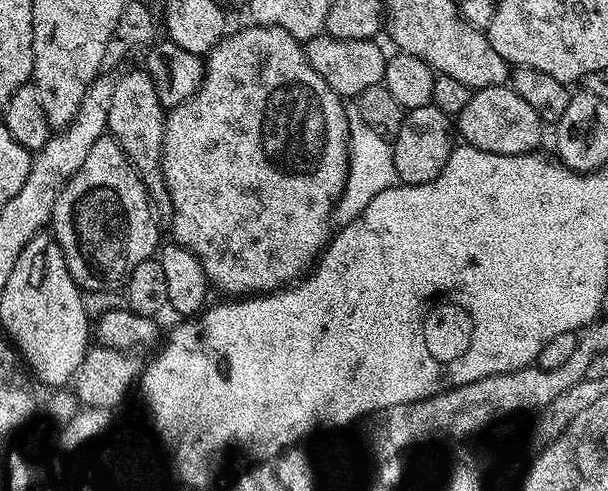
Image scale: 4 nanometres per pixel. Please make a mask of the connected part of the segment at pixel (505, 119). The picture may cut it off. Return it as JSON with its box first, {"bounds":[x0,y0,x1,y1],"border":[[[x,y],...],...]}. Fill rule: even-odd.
{"bounds":[455,85,544,155],"border":[[[509,85],[476,90],[465,107],[457,114],[455,125],[466,144],[490,154],[519,155],[534,152],[543,137],[544,122],[525,99]]]}

